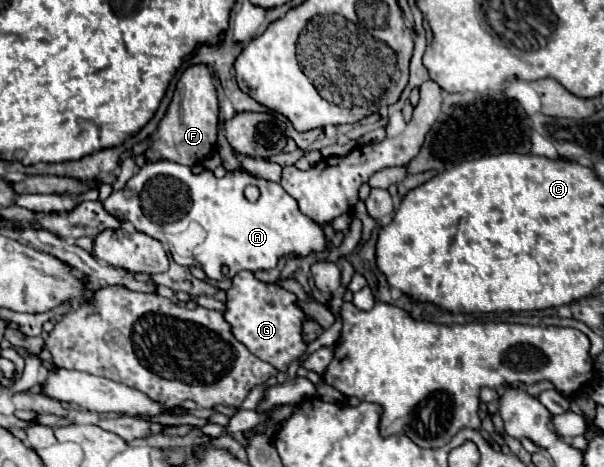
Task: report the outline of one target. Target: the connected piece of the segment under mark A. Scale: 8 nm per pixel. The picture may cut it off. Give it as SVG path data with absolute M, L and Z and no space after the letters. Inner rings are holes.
M166 160L144 164L138 170L138 174L126 182L124 190L112 192L104 200L104 208L118 220L134 224L136 230L142 230L144 234L160 240L162 244L168 244L170 236L184 232L190 222L198 222L206 230L206 274L212 280L232 278L240 270L250 270L250 272L272 270L276 268L280 258L292 258L292 256L306 258L312 252L328 250L328 240L324 230L300 212L296 200L278 182L256 178L246 170L228 172L224 178L216 178L210 170L204 170L202 174L192 174L188 166L166 162ZM248 184L254 184L260 190L260 198L256 202L248 202L244 198L244 188ZM222 266L228 268L228 276L222 274Z

